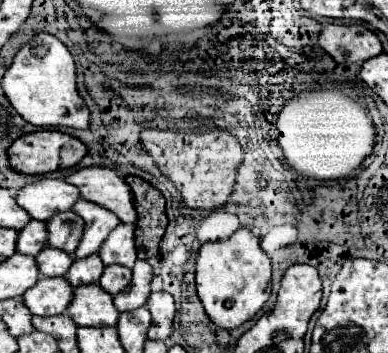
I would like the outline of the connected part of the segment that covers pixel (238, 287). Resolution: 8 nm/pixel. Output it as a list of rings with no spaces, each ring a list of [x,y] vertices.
[[[236,230],[224,242],[208,242],[200,246],[196,258],[196,294],[206,316],[218,328],[230,330],[248,322],[270,298],[272,262],[260,248],[260,240],[248,230]]]

